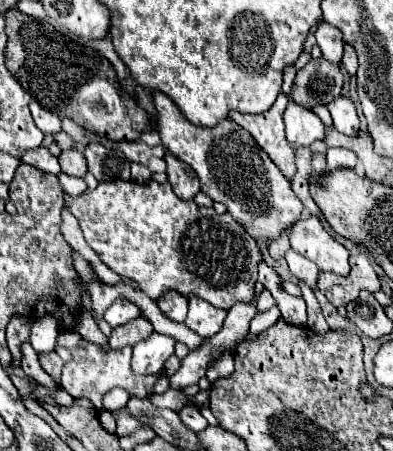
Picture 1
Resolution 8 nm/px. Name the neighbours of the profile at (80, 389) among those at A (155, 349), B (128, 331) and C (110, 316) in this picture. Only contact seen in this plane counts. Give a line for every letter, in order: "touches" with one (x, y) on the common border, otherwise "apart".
A: touches (138, 373)
B: touches (120, 347)
C: apart

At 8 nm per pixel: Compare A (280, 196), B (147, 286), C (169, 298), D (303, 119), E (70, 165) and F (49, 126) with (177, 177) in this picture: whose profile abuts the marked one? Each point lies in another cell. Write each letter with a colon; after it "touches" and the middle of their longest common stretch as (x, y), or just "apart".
A: touches (188, 166)
B: touches (177, 195)
C: apart
D: apart
E: apart
F: apart

